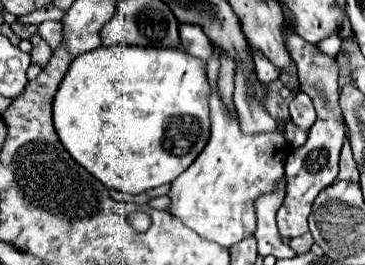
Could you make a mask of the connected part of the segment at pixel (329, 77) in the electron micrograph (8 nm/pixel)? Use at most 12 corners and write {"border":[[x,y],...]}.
{"border":[[293,32],[291,56],[317,120],[285,162],[283,238],[305,234],[335,182],[345,122],[337,68]]}

